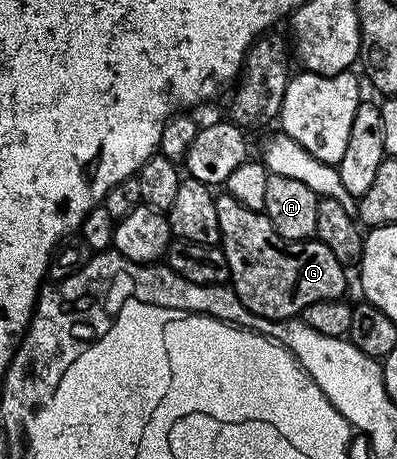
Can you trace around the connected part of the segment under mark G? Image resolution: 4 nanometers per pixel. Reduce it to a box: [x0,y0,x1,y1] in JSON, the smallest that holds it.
[216,191,348,317]

